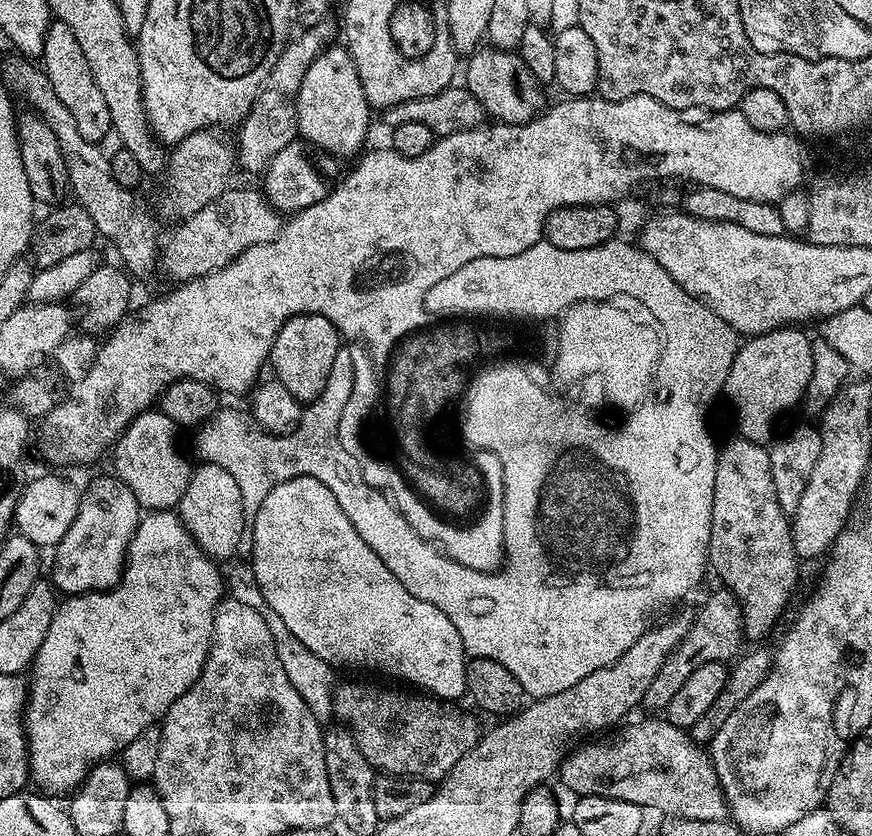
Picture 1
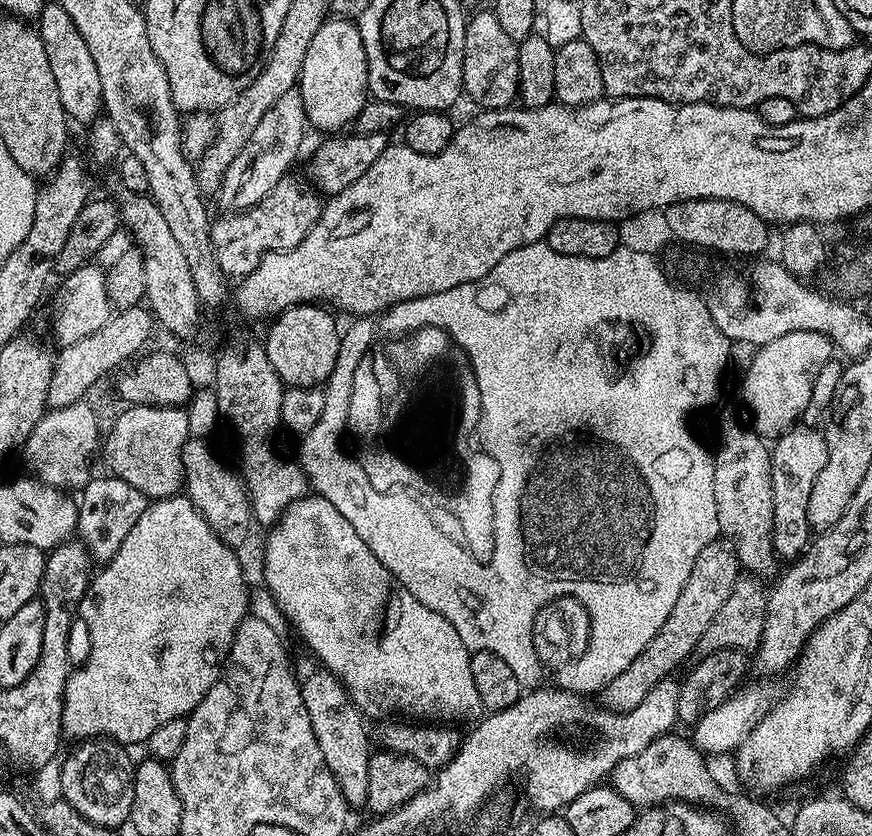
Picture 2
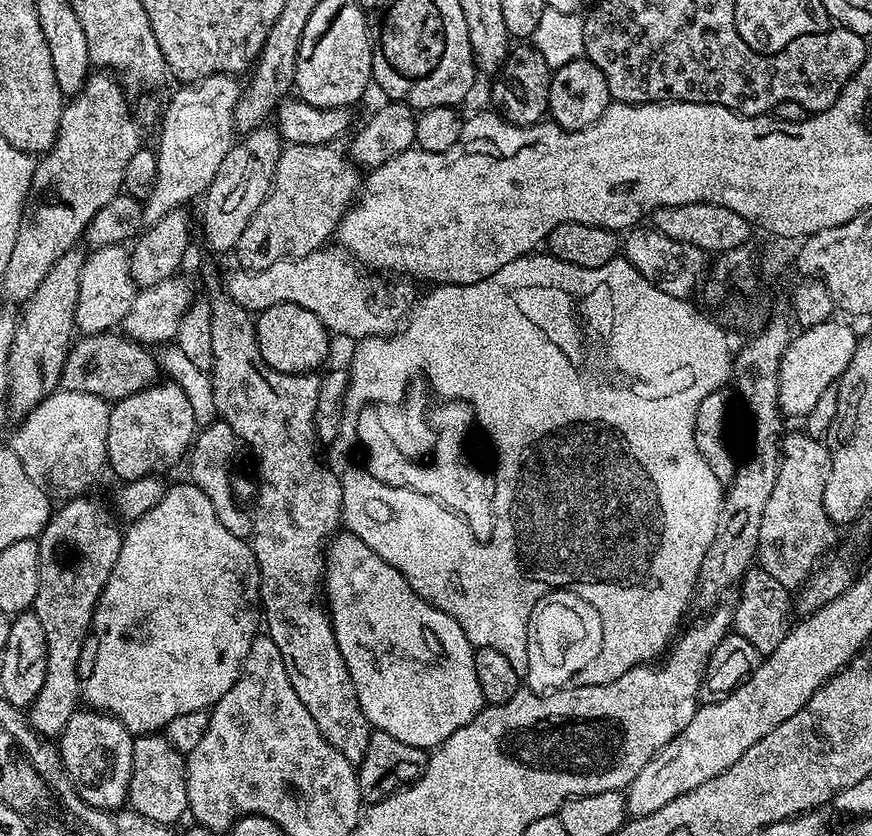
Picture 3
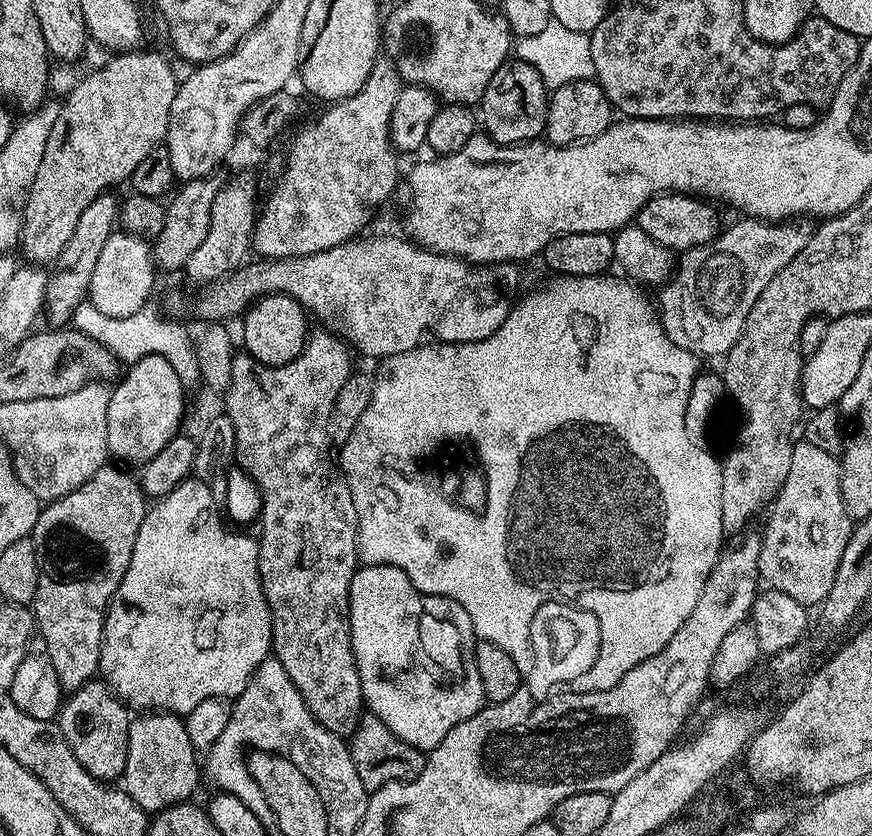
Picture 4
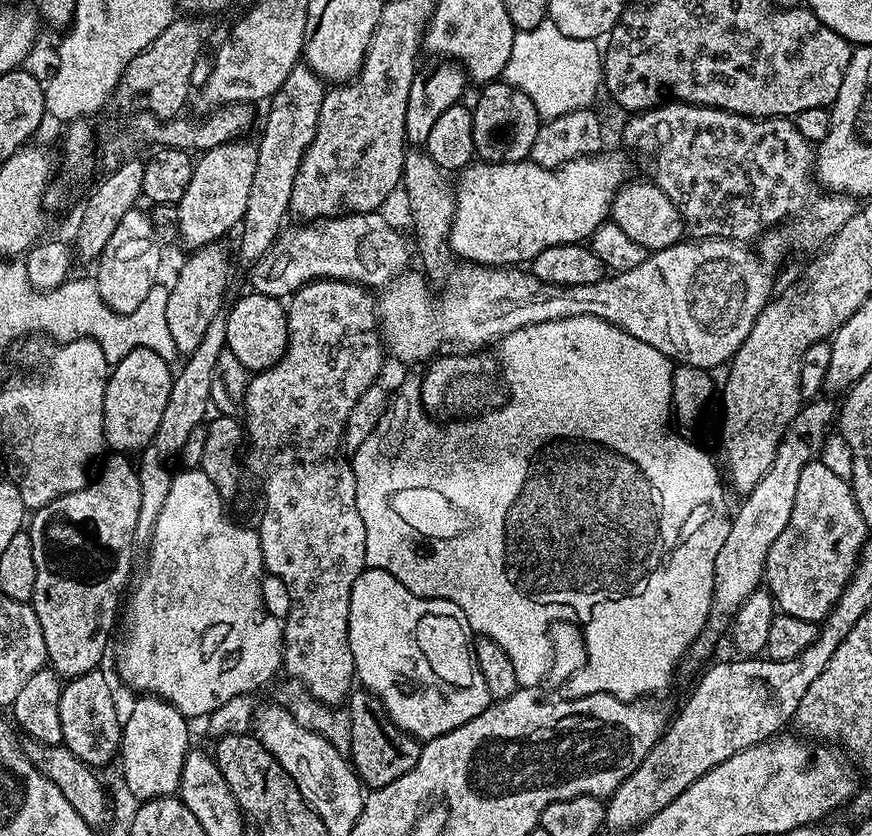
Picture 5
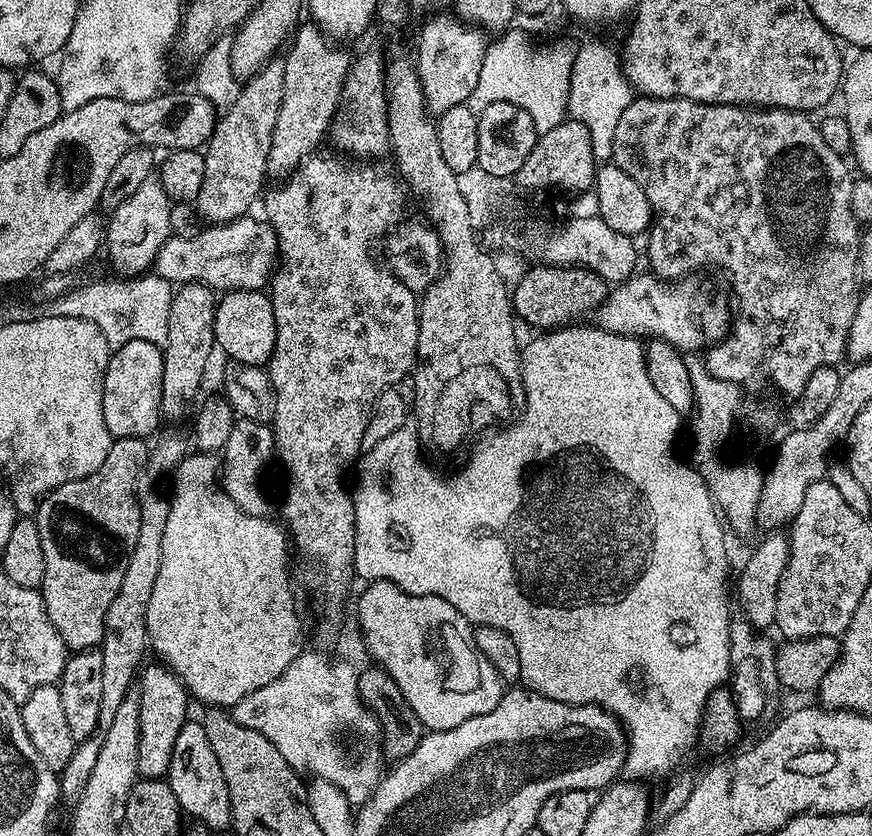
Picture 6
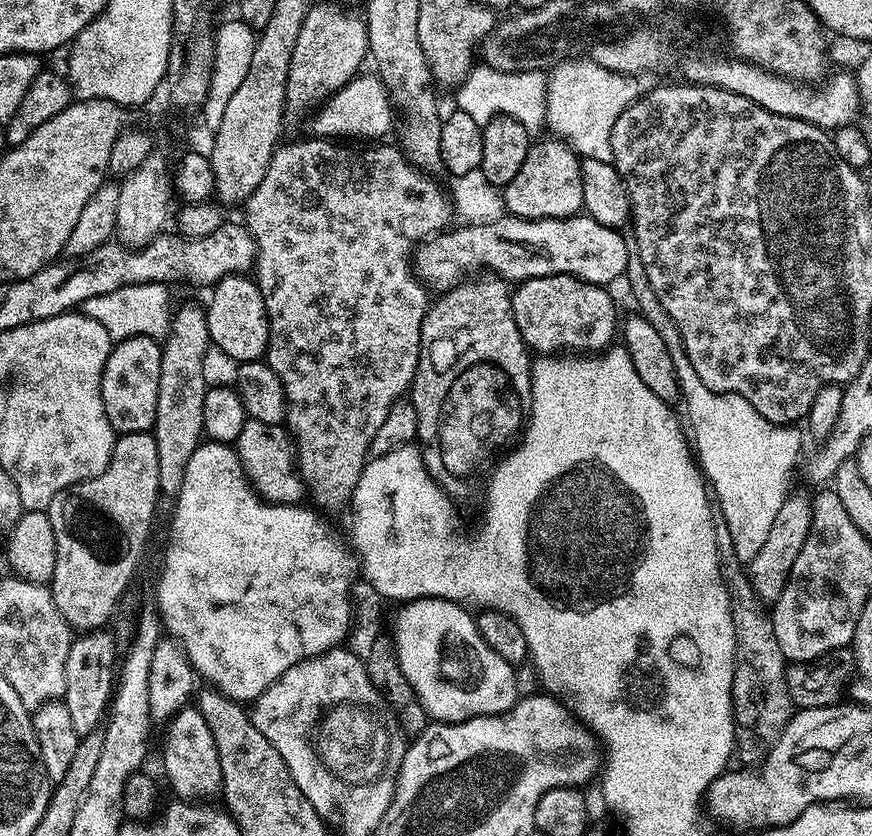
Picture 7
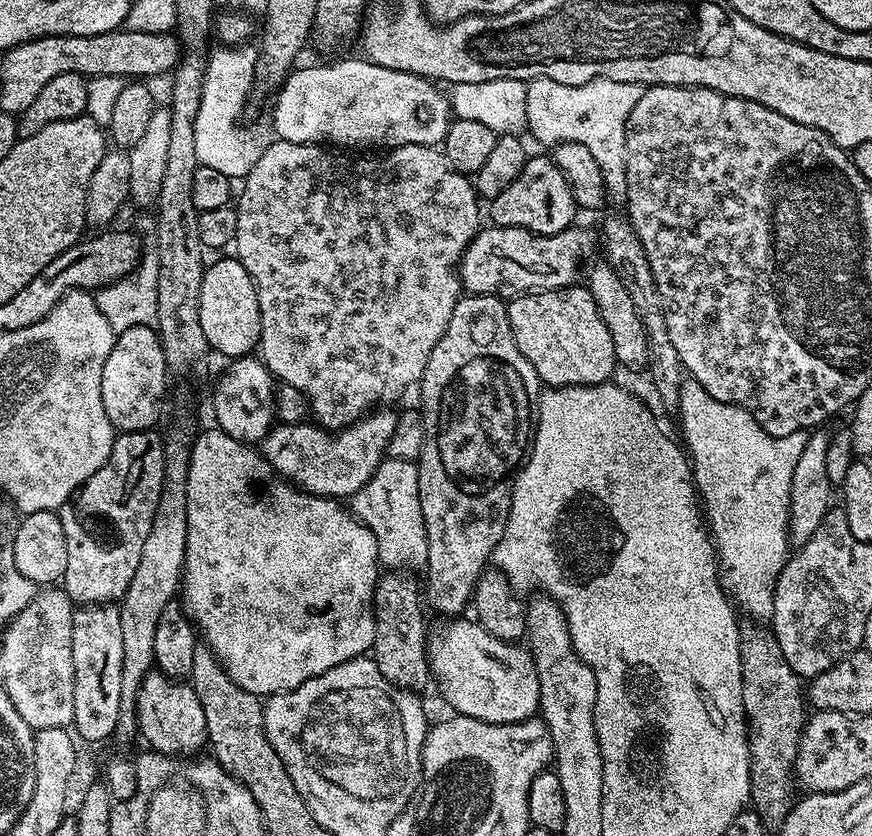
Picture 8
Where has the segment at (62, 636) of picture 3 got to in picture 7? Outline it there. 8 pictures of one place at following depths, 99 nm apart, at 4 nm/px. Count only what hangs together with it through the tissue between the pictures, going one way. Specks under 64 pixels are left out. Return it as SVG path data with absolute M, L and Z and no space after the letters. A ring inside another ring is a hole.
M125 432L117 435L116 444L112 447L112 457L102 474L80 484L71 484L65 492L59 492L48 503L46 511L50 526L54 526L56 538L56 562L50 587L54 606L58 606L58 614L66 618L69 628L100 630L107 625L104 623L111 618L116 603L123 598L124 591L140 564L144 539L152 528L152 519L156 516L156 500L160 499L155 435L152 432Z

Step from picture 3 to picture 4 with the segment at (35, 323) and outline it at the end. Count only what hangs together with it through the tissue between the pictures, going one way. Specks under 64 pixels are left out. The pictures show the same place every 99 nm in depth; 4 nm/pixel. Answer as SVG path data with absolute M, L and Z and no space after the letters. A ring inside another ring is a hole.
M102 194L82 210L82 218L78 218L78 226L74 226L74 234L70 234L70 242L62 246L62 254L54 261L48 277L48 289L44 299L46 316L53 320L53 325L60 326L73 315L79 305L89 299L94 278L94 266L106 246L106 238L117 231L120 218L120 200L112 194Z

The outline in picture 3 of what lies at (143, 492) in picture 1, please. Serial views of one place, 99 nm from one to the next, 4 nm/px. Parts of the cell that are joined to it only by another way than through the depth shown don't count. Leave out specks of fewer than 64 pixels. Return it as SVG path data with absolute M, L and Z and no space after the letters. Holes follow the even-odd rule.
M157 382L151 388L130 394L130 398L115 401L111 409L107 467L110 472L112 468L117 481L164 474L167 468L174 467L180 459L181 463L189 455L198 425L182 386Z

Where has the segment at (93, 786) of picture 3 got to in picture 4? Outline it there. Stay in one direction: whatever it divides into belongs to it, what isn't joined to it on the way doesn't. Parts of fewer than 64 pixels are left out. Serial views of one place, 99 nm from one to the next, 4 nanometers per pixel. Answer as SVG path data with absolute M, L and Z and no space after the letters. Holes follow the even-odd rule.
M89 682L63 701L58 723L70 750L95 780L116 782L124 775L130 712L107 683ZM129 715L129 716L128 716Z

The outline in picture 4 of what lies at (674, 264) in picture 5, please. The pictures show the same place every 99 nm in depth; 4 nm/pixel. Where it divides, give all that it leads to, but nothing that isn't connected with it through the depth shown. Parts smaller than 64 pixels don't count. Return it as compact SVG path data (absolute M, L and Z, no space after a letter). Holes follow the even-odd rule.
M755 217L740 219L719 236L700 247L689 248L677 261L668 283L661 287L658 298L658 318L661 328L680 349L697 357L727 355L745 328L746 317L771 278L797 257L809 240L812 228L807 221L770 222Z

